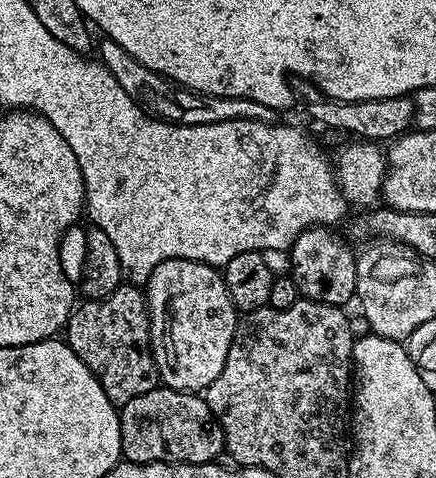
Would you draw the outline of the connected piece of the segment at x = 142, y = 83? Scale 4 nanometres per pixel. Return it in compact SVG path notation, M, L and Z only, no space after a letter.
M104 37L103 43L98 43L97 54L103 65L113 72L113 80L129 92L129 96L136 104L143 107L148 114L165 122L173 122L176 126L192 126L193 124L221 124L225 120L257 120L258 122L274 122L277 118L277 111L273 108L265 108L265 104L257 104L253 100L244 98L230 98L229 96L213 96L212 94L200 94L189 90L177 82L171 81L163 75L145 68L121 44L113 39Z

